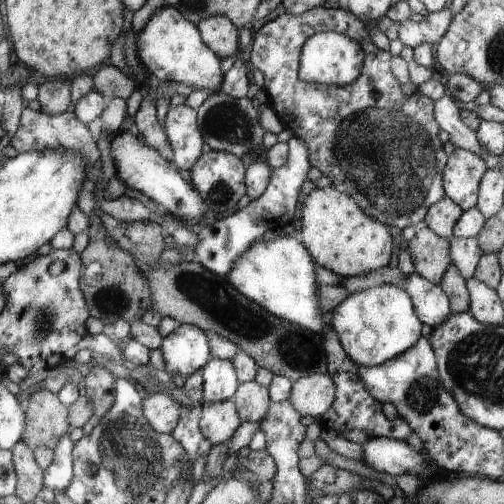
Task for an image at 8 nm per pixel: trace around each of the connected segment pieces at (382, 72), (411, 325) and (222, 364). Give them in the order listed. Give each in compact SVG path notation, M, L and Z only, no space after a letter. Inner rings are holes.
M315 7L314 9L309 8L306 12L299 15L288 15L287 13L283 13L275 20L264 24L264 26L252 34L252 36L254 42L252 44L252 50L250 50L250 60L255 68L258 68L258 70L261 70L262 74L264 74L265 85L262 88L267 94L268 104L271 105L274 112L278 115L283 128L288 129L294 137L302 139L305 142L309 150L309 161L311 166L316 166L316 168L322 172L323 176L330 178L332 186L337 187L341 192L351 195L360 206L361 210L364 210L368 216L371 216L378 222L384 223L386 226L396 226L396 228L403 230L406 226L414 226L424 221L427 213L430 212L431 206L446 196L446 189L443 186L443 170L446 168L446 152L442 150L442 142L438 140L438 134L440 134L441 128L434 115L435 101L430 100L429 97L422 95L420 92L411 94L410 96L406 96L402 93L400 88L401 84L396 80L396 77L391 71L391 58L393 56L390 55L390 51L380 50L372 43L371 36L366 30L366 24L350 11ZM328 32L342 33L343 35L348 35L363 43L362 49L366 52L366 60L363 62L363 70L360 76L351 85L345 87L323 85L320 83L308 82L299 77L299 60L302 56L303 46L315 34Z
M380 285L350 293L330 311L332 330L336 331L346 356L359 366L373 367L407 352L422 337L423 322L416 314L411 296L400 286Z
M212 358L202 368L202 404L209 405L232 399L240 382L234 364L228 359Z

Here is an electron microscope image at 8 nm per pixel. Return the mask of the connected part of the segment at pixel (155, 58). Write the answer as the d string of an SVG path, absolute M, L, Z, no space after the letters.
M162 7L154 12L137 34L136 46L137 58L159 81L192 85L195 90L209 88L212 93L221 90L220 57L203 41L198 26L174 7Z

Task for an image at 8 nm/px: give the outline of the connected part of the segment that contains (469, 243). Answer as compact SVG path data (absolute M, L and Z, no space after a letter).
M477 237L450 238L450 258L454 266L457 266L463 277L467 280L475 276L475 270L483 256L483 250L480 248L480 242Z

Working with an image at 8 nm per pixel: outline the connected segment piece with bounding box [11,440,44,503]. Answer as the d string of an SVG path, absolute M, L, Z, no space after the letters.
M21 440L14 449L16 470L19 474L17 496L26 503L33 501L43 487L43 470L38 466L33 450Z

